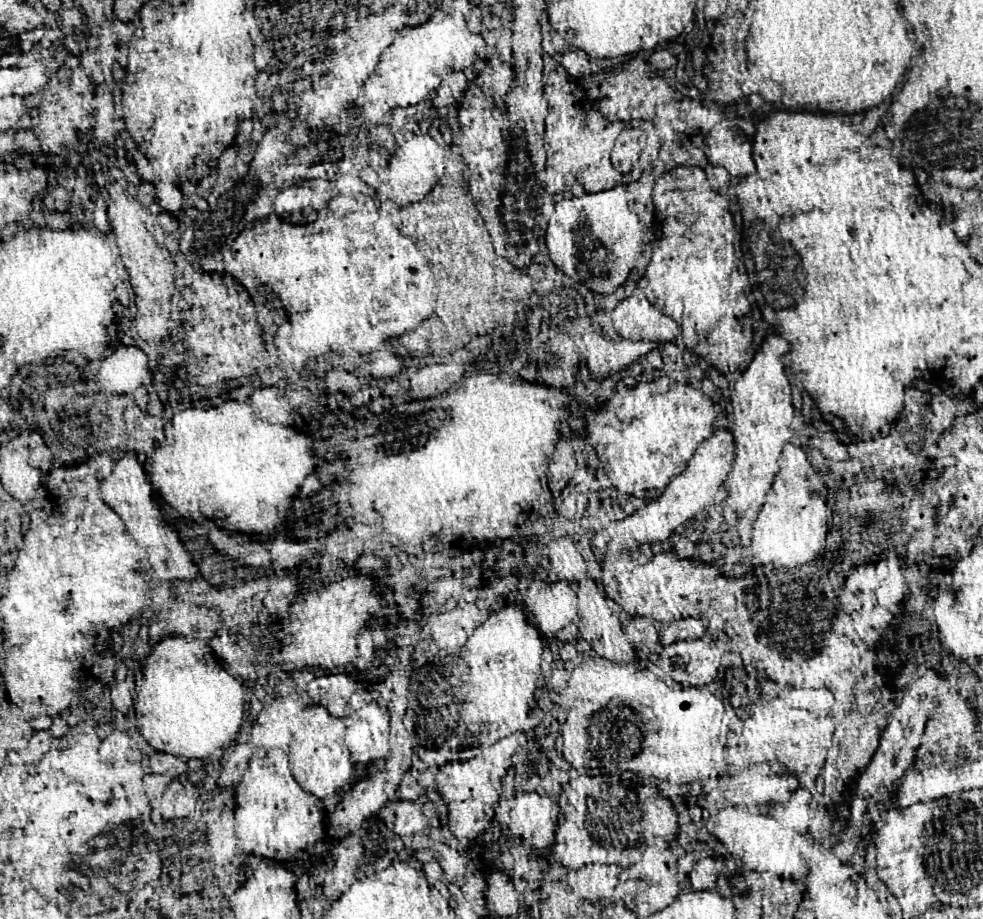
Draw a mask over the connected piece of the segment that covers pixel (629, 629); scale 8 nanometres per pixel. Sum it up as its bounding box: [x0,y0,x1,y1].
[624,616,658,650]

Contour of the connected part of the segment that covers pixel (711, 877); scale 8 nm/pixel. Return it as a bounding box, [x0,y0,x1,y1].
[688,856,722,890]

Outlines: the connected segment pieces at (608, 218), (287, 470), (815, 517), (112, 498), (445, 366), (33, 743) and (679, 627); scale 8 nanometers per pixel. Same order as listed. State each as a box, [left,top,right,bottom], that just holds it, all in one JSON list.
[[546,190,640,294],[127,400,314,533],[748,444,832,568],[100,454,166,578],[408,362,464,400],[28,730,52,756],[660,618,706,644]]

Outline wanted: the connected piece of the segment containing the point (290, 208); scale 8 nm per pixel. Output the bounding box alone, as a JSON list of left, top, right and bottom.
[274,184,312,214]

